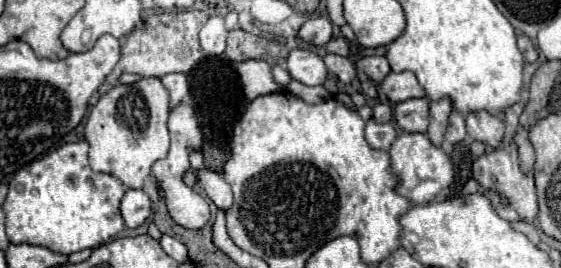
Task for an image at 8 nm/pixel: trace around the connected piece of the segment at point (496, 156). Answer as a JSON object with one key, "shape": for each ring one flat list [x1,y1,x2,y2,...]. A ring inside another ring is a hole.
{"shape":[[510,143,508,147,496,147,492,151,486,151,482,157,478,157,472,165,472,175,474,179,486,187,498,191,502,197,508,199,510,207,516,209,516,213,522,217,526,223,534,223,538,215,538,199,536,199,536,187,534,187,534,177,532,173,524,175,518,167,518,151,516,145]]}

